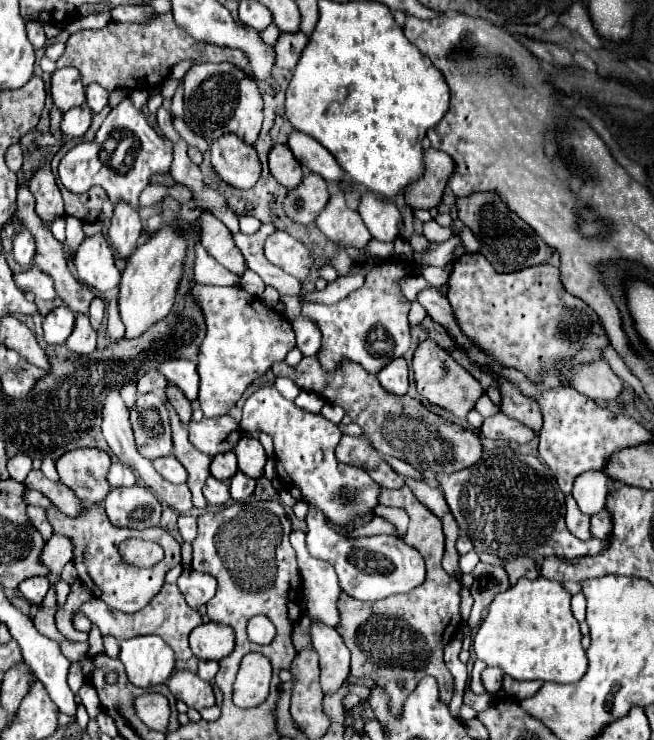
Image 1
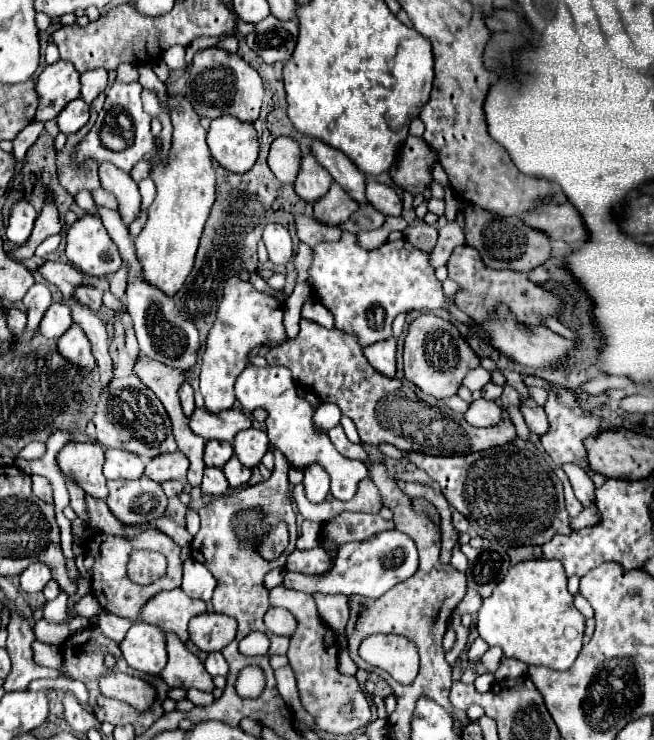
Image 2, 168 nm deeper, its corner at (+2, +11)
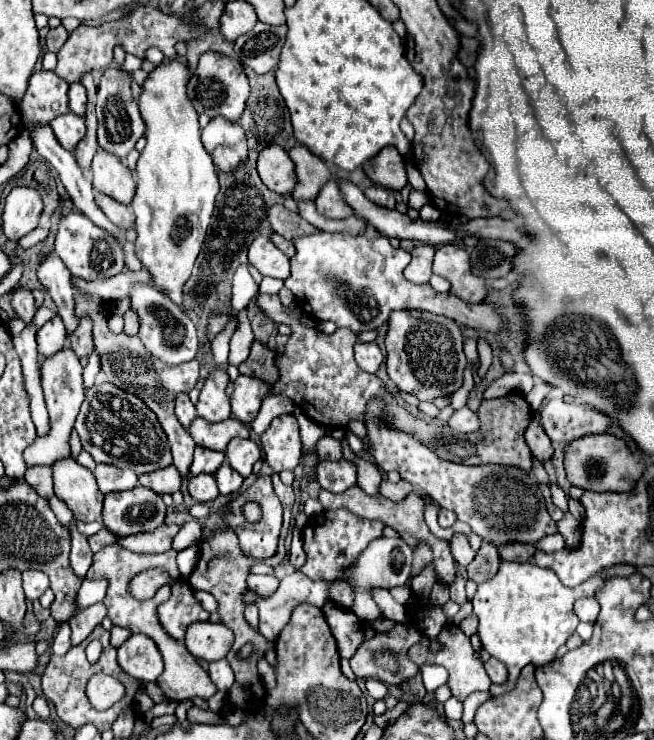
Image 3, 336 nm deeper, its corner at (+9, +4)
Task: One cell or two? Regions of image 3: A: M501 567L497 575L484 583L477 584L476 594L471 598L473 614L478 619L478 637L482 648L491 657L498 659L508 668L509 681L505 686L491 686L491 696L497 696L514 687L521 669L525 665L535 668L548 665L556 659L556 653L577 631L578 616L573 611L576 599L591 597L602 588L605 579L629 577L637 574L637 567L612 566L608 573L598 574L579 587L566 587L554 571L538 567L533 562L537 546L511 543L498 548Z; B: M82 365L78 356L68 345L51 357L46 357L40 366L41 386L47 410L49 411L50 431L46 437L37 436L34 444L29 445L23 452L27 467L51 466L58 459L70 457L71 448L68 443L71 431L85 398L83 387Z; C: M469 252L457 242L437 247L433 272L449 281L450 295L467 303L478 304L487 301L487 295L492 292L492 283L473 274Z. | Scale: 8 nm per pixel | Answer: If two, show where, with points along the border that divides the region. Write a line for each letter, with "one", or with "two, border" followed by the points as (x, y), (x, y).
A: two, border (502, 561), (517, 561), (532, 562)
B: one
C: one

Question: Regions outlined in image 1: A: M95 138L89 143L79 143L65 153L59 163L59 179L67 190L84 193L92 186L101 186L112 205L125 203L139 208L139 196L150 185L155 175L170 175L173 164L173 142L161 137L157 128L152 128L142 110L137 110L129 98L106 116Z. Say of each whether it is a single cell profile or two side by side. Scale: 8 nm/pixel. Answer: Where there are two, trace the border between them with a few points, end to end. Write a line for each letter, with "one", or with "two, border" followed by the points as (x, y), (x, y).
A: one

